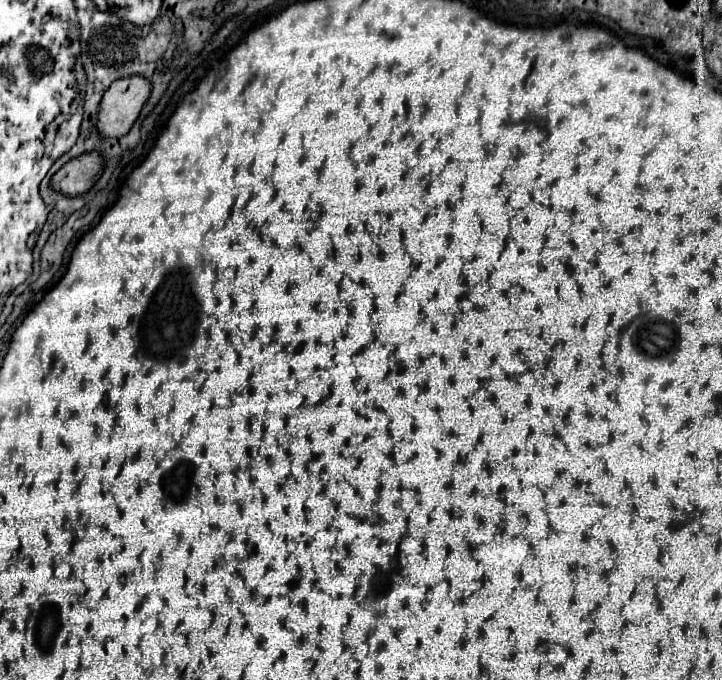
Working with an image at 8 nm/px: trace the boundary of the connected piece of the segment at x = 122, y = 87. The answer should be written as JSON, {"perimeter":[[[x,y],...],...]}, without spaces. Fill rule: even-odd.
{"perimeter":[[[138,75],[112,83],[98,105],[96,131],[100,139],[126,135],[148,95],[150,83]]]}

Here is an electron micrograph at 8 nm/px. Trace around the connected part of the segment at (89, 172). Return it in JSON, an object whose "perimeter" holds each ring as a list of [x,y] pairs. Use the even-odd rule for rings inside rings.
{"perimeter":[[[98,151],[84,153],[68,161],[50,181],[52,191],[64,197],[80,197],[92,189],[102,173],[102,159]]]}

